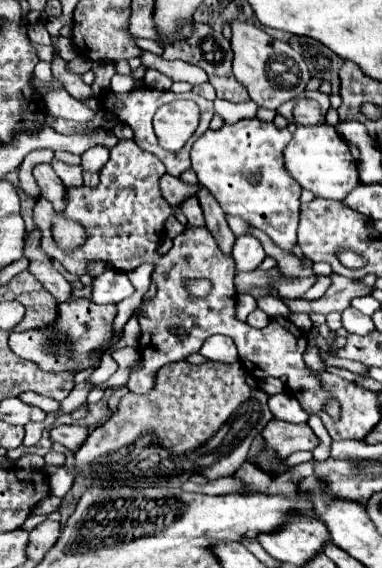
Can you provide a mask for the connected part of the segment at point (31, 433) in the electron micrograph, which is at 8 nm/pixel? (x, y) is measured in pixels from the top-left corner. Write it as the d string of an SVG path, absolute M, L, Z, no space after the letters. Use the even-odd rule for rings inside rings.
M48 415L48 417L46 417L46 421L42 421L39 423L35 422L27 423L24 426L25 436L23 439L23 445L27 447L36 445L42 436L42 432L45 426L52 427L52 425L54 425L54 421L56 421L56 417L54 417L54 415ZM38 432L41 432L41 436L39 435Z

